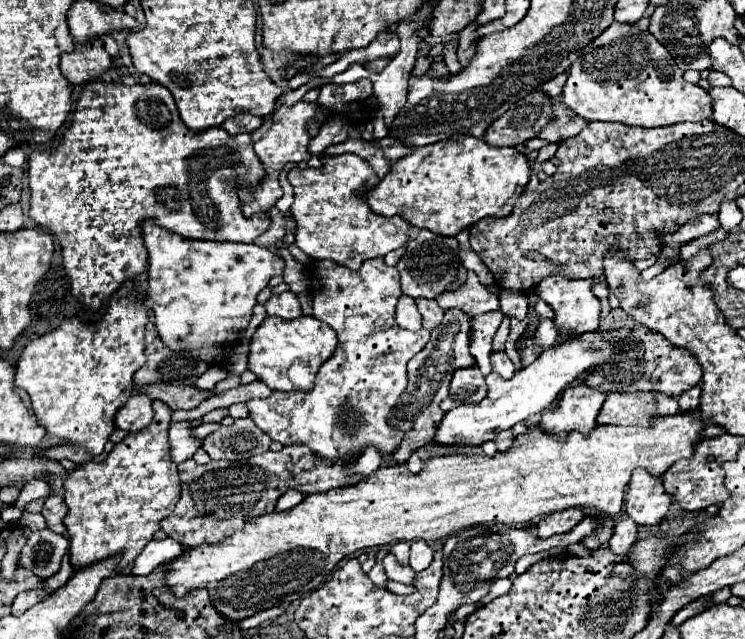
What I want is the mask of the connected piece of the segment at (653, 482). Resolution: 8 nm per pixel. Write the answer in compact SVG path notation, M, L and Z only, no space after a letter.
M643 468L633 470L627 496L625 496L625 512L637 524L655 526L663 520L671 506L671 496L663 488L663 478L653 476Z

